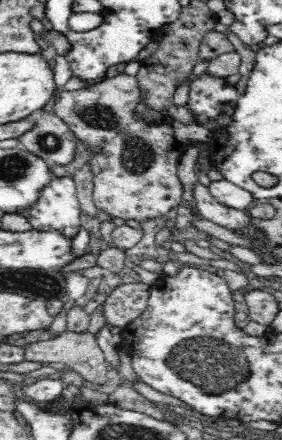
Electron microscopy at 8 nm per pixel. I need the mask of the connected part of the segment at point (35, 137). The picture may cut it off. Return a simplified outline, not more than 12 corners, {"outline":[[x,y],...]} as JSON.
{"outline":[[43,109],[18,146],[49,164],[74,160],[77,138]]}

